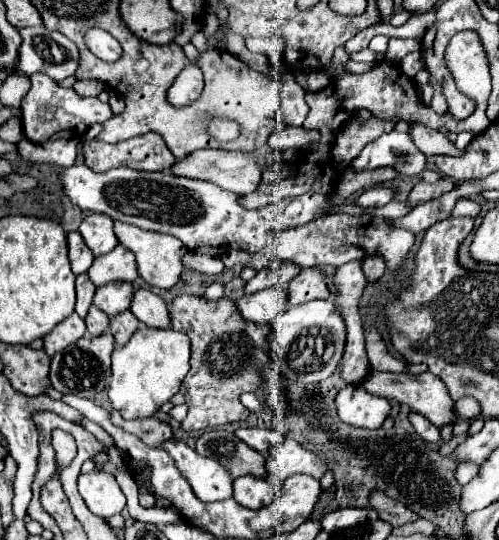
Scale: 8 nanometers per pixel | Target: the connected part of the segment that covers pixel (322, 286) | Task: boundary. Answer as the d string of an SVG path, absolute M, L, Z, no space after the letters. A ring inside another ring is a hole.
M319 267L301 269L301 273L289 283L289 303L299 305L313 299L329 299L331 291L325 281L325 271Z

